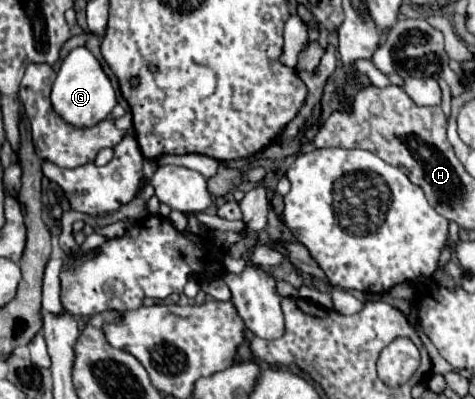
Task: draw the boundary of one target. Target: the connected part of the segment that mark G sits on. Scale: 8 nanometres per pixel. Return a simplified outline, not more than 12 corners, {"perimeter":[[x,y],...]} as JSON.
{"perimeter":[[83,46],[61,62],[55,112],[95,126],[117,104],[109,76]]}

